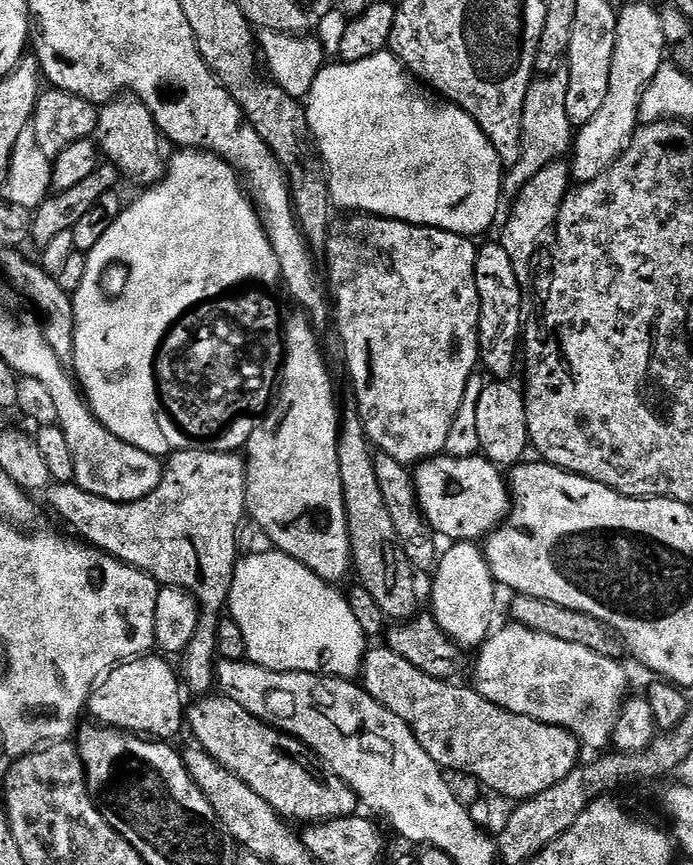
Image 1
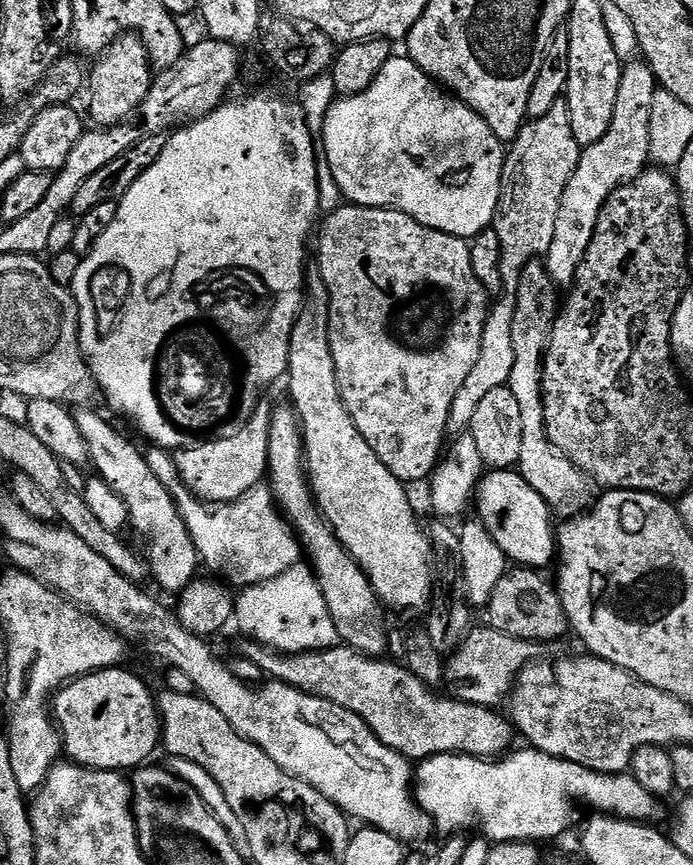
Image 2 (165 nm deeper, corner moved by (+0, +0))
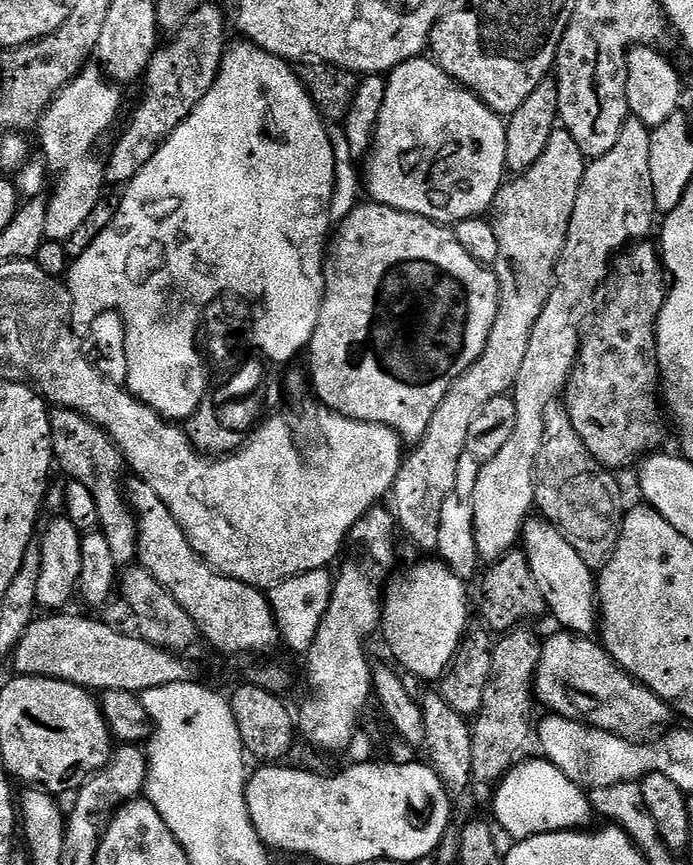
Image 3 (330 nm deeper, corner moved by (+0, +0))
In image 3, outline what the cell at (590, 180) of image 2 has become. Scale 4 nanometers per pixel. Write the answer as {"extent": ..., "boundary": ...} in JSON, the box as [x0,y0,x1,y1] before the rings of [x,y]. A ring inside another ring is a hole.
{"extent":[472,118,658,565],"boundary":[[[630,118],[622,126],[622,134],[618,134],[618,142],[614,142],[614,150],[610,150],[610,154],[595,157],[585,167],[582,186],[578,190],[578,202],[574,202],[574,214],[570,218],[570,230],[566,234],[566,246],[562,246],[562,254],[558,258],[552,293],[542,314],[538,317],[538,322],[534,322],[534,334],[530,334],[530,346],[526,349],[526,359],[522,361],[522,371],[516,379],[514,434],[510,434],[506,446],[502,446],[502,450],[498,450],[494,458],[481,463],[478,482],[474,482],[472,495],[474,542],[476,555],[485,565],[500,560],[521,543],[524,521],[529,519],[533,511],[536,502],[536,459],[542,450],[550,425],[548,407],[559,396],[561,399],[565,395],[568,381],[572,378],[572,371],[576,368],[576,359],[580,357],[582,331],[580,332],[579,326],[576,325],[580,320],[580,307],[595,294],[596,287],[607,278],[608,263],[615,258],[616,252],[623,253],[633,242],[643,241],[647,237],[644,235],[651,230],[652,223],[658,220],[654,186],[650,186],[651,141],[652,133],[649,128],[642,121]]]}

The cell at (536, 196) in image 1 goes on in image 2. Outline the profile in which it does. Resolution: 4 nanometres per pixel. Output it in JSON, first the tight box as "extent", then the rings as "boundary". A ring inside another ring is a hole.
{"extent":[507,259,593,514],"boundary":[[[539,259],[531,260],[524,268],[520,279],[520,291],[515,293],[516,310],[514,312],[514,368],[510,370],[507,387],[518,401],[522,413],[522,454],[518,471],[538,494],[547,502],[549,508],[557,513],[579,514],[593,503],[593,481],[582,469],[576,468],[554,442],[550,442],[546,430],[546,414],[544,413],[544,391],[542,390],[542,374],[544,373],[544,349],[556,321],[558,285],[550,278],[547,267]]]}

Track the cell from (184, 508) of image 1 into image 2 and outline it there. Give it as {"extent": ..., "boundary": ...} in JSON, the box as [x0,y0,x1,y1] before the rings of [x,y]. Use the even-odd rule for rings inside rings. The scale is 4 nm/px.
{"extent":[175,403,273,505],"boundary":[[[257,403],[256,413],[241,428],[229,432],[227,436],[218,436],[215,440],[205,440],[204,443],[189,448],[181,447],[180,452],[175,453],[176,469],[180,472],[180,478],[195,496],[215,505],[224,504],[244,496],[265,479],[273,411],[273,405]]]}

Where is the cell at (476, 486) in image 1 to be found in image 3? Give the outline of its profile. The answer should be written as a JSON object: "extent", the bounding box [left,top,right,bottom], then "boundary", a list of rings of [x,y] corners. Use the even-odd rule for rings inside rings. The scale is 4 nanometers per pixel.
{"extent":[522,514,598,637],"boundary":[[[536,514],[524,521],[522,533],[522,551],[528,556],[530,570],[534,574],[534,582],[538,582],[538,590],[544,595],[545,609],[557,620],[559,627],[566,632],[575,632],[578,636],[591,637],[598,628],[598,597],[596,585],[597,573],[562,538],[562,534],[549,520]]]}

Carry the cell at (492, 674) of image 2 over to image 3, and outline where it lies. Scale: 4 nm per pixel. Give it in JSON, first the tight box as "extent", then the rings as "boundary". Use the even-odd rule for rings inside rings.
{"extent":[534,630,674,742],"boundary":[[[556,630],[542,645],[543,652],[535,676],[534,696],[539,703],[541,700],[548,710],[582,720],[594,728],[613,732],[623,740],[637,742],[651,737],[648,736],[651,732],[659,733],[669,727],[668,719],[674,716],[669,701],[655,696],[645,684],[635,680],[606,651],[603,643],[586,636],[578,636],[575,632]]]}

